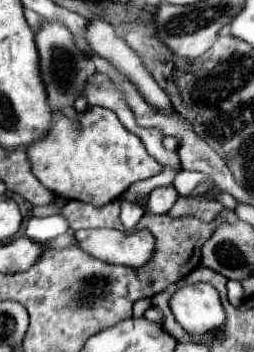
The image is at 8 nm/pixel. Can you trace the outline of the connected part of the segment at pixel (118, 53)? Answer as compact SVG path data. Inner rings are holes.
M98 19L90 21L86 39L92 51L114 63L118 71L122 71L140 89L140 93L150 105L154 105L156 109L170 109L170 99L166 97L166 93L160 89L154 77L144 69L140 57L128 47L128 43L114 33L110 23Z

